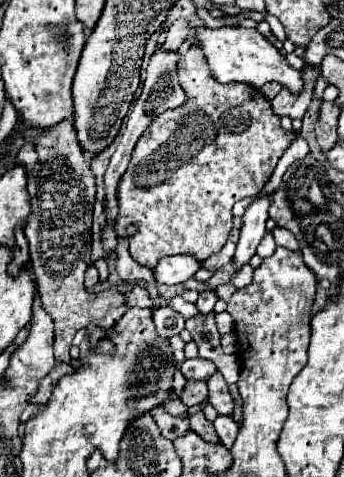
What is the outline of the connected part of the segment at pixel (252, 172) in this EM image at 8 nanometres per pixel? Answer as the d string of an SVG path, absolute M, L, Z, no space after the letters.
M192 44L180 58L178 80L186 92L186 102L180 108L154 118L154 124L150 124L148 132L138 140L130 168L118 188L118 234L122 238L126 236L128 224L136 226L136 234L130 236L130 256L146 268L154 268L160 258L176 254L190 254L198 260L216 254L230 236L234 218L232 206L246 196L256 196L264 188L278 160L296 138L296 134L286 134L280 126L280 118L274 116L270 102L260 90L250 88L248 84L220 84L212 76L198 44Z

